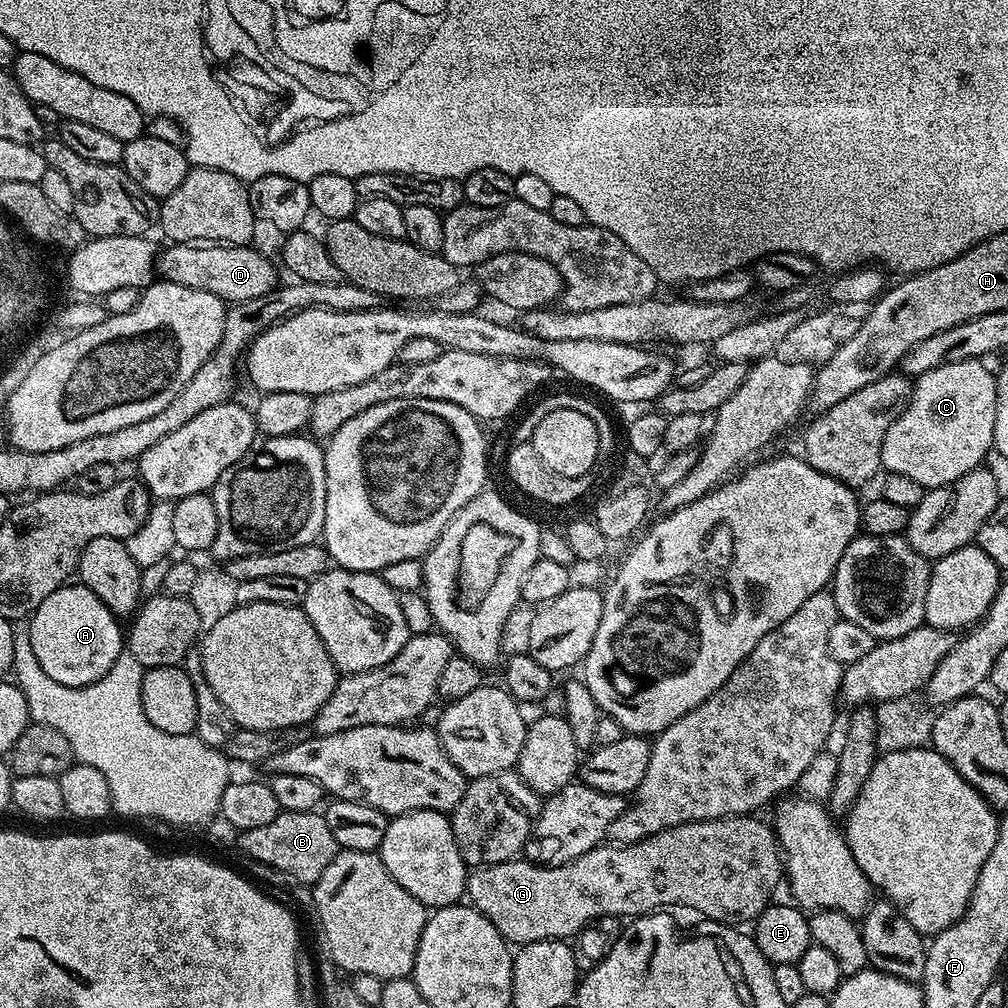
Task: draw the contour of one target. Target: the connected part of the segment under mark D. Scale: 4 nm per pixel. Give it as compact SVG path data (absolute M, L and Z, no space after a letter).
M172 244L160 256L159 275L171 284L190 286L190 290L206 290L229 305L244 304L254 298L268 296L277 287L276 268L267 255L252 246L239 244Z

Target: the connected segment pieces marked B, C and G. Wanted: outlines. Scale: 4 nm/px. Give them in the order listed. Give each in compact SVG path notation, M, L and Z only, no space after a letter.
M280 811L274 822L266 822L266 826L254 826L254 830L240 832L238 845L252 860L265 864L268 868L277 868L288 876L293 876L300 884L315 885L316 879L330 866L335 858L338 845L334 834L330 834L330 826L326 826L323 815L314 812Z
M980 360L950 362L915 377L907 408L890 426L890 430L886 430L886 438L882 442L880 463L887 471L889 468L894 475L905 476L906 479L921 484L921 489L927 490L953 484L970 470L985 463L984 455L990 452L994 438L996 377L993 369L988 369L984 364L987 363Z
M755 815L729 816L723 820L693 820L690 824L679 824L673 828L662 830L645 840L639 840L633 844L622 844L619 846L601 846L591 848L586 854L582 854L578 859L572 860L569 864L545 868L542 864L533 864L527 858L517 858L507 860L501 864L488 864L484 868L478 868L468 873L468 883L466 885L466 896L471 907L477 908L490 922L494 922L496 929L501 932L505 940L509 942L527 942L529 940L564 940L566 934L575 934L580 931L585 924L592 923L599 916L615 916L617 918L635 918L643 916L649 912L657 910L668 910L677 904L680 908L697 908L701 917L710 920L719 920L725 924L733 926L739 925L739 920L755 921L756 917L768 907L773 899L772 891L782 884L782 853L778 847L776 833L771 827L768 828L760 820L755 820Z

